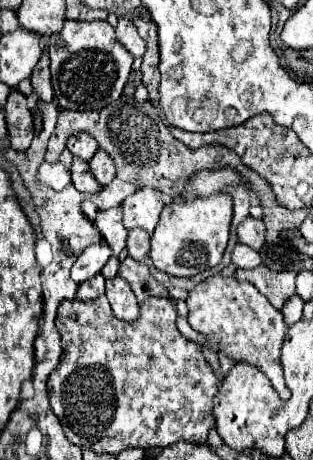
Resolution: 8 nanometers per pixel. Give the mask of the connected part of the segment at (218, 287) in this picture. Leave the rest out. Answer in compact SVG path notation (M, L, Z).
M212 276L200 282L194 290L190 290L186 304L190 326L208 338L208 344L214 352L224 354L234 362L248 362L260 368L272 380L280 396L288 398L280 362L280 350L288 332L288 324L282 312L272 308L272 304L252 284L238 282L232 276Z

